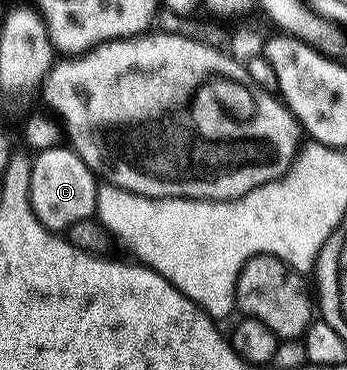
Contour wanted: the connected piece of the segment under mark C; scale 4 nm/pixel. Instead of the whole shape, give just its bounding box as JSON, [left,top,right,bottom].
[29,145,100,232]

